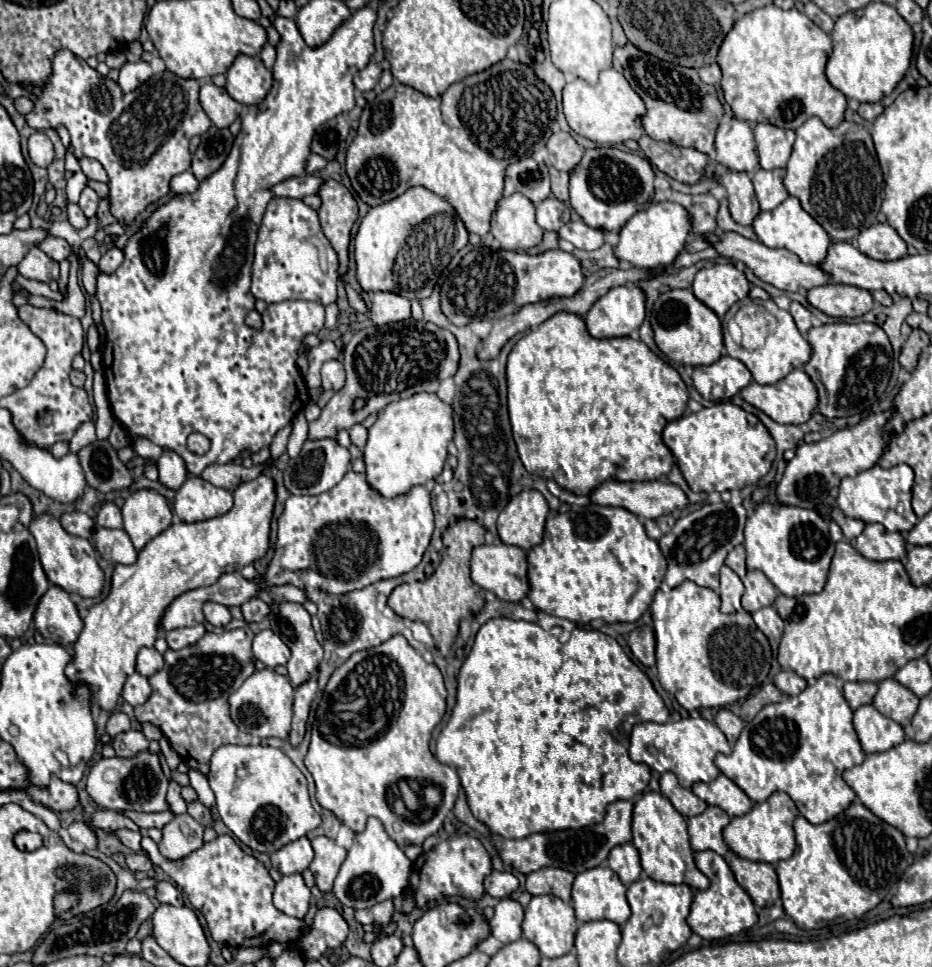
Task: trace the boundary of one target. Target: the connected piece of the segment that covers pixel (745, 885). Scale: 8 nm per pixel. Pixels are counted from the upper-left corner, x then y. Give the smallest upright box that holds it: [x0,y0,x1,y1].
[724,853,780,907]

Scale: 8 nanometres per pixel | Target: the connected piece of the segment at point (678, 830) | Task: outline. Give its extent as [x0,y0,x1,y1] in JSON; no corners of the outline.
[632,791,708,889]

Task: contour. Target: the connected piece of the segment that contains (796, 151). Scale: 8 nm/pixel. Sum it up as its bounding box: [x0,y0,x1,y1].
[784,117,882,241]

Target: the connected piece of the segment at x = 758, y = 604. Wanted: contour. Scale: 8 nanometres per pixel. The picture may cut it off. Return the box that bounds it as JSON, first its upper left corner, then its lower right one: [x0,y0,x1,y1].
[742,571,778,613]

